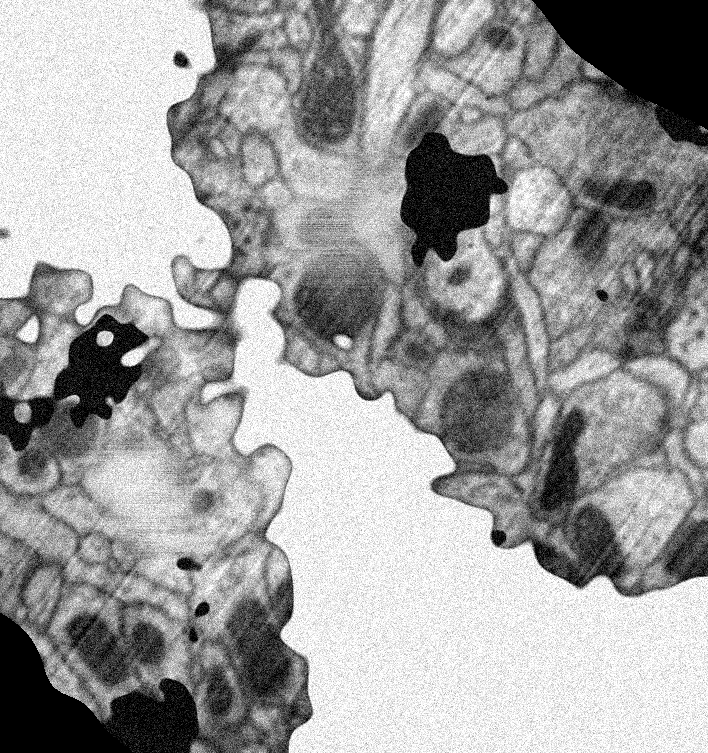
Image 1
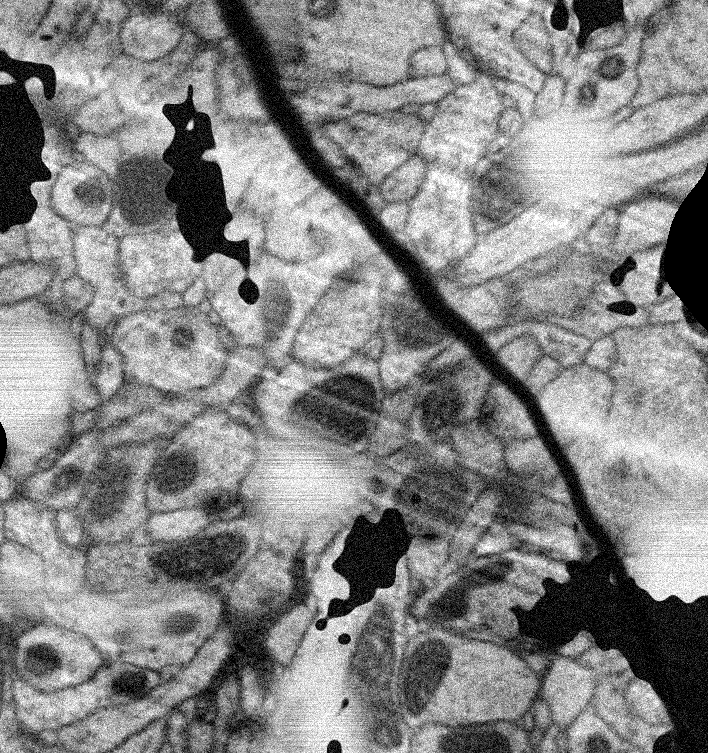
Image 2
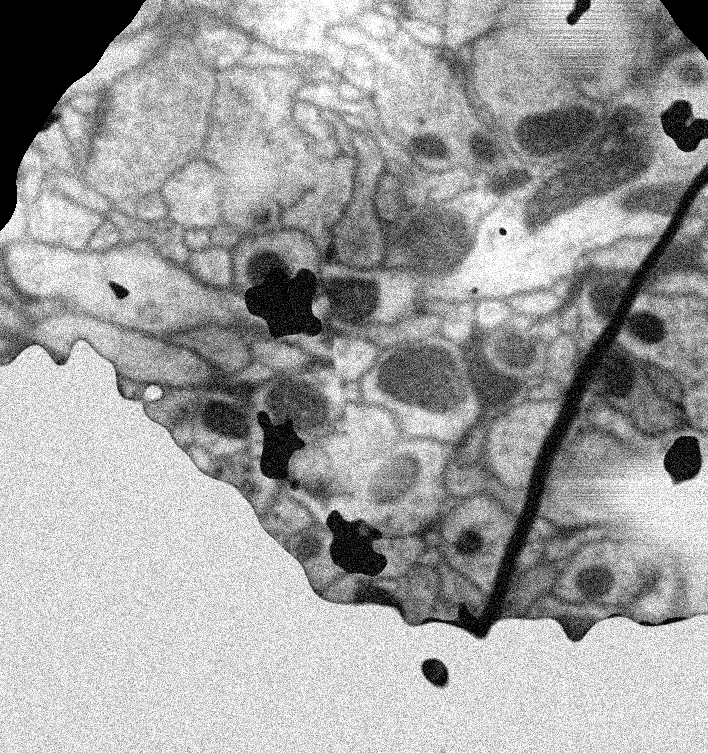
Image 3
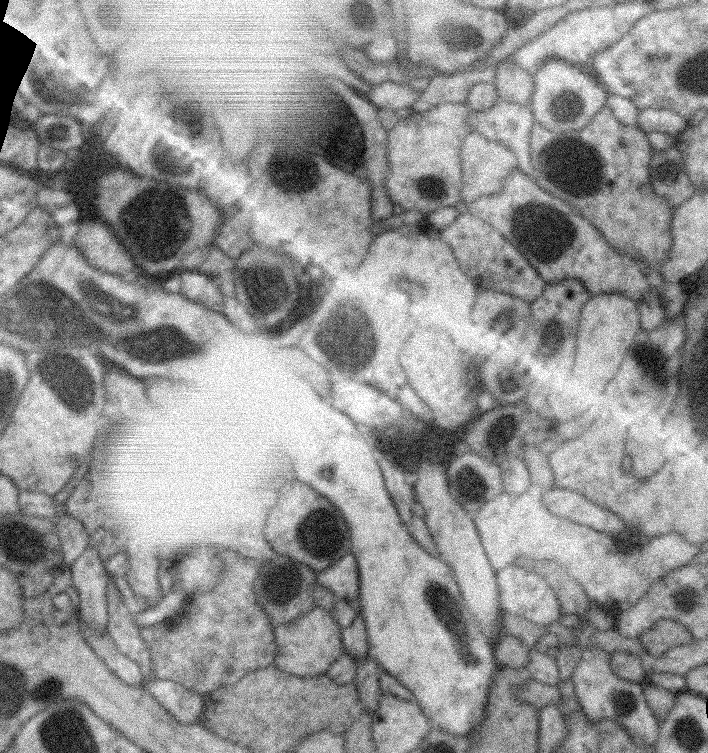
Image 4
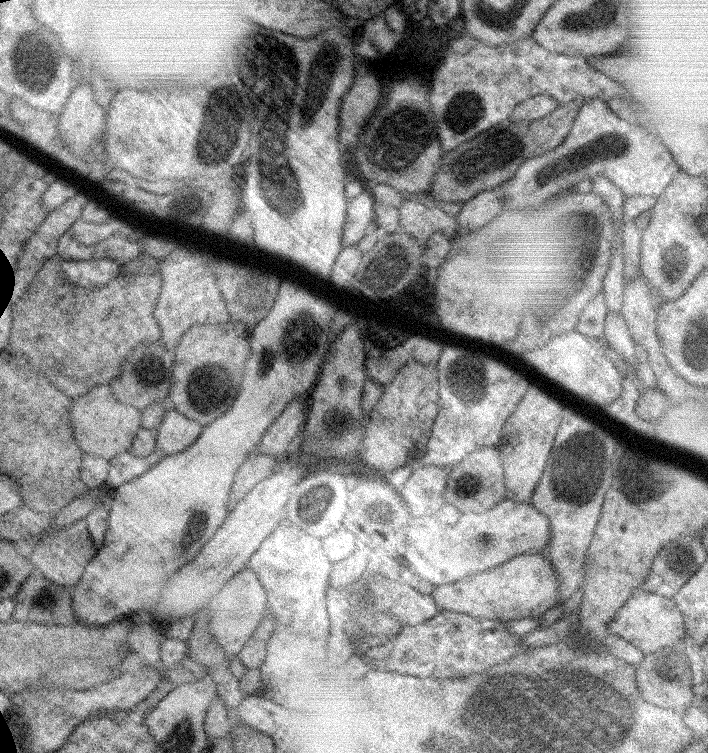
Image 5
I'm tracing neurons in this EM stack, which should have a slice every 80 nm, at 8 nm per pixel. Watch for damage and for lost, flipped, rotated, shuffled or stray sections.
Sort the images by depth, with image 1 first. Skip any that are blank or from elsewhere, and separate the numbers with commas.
1, 2, 3, 5, 4

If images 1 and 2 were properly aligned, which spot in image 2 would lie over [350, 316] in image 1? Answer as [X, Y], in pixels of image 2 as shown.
[426, 331]

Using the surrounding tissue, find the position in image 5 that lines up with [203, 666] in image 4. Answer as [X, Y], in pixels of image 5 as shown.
[37, 335]

